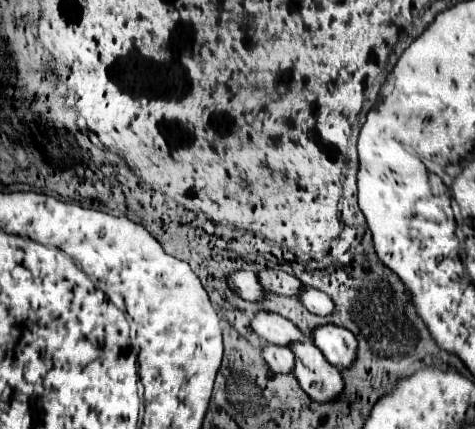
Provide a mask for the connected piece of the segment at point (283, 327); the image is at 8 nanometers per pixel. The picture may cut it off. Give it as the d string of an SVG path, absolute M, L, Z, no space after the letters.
M259 311L251 321L251 329L261 339L273 341L275 345L289 345L291 341L303 341L303 335L291 321L269 311Z

